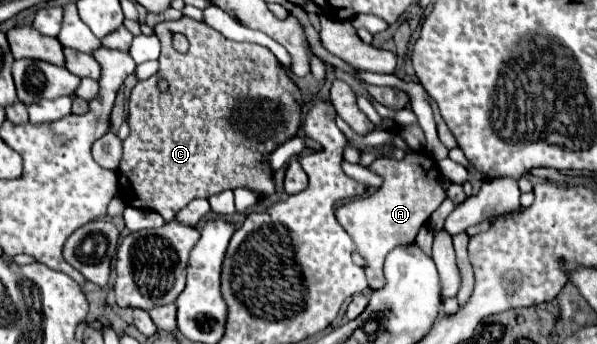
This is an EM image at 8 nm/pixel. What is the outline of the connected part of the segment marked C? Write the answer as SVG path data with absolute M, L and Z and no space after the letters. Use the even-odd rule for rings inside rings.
M181 17L179 21L163 21L163 23L159 23L155 27L155 35L161 41L159 71L157 71L157 75L153 75L153 77L145 79L145 81L139 81L133 87L133 91L131 91L131 97L129 97L129 125L131 125L131 133L123 141L123 159L121 159L121 165L119 165L119 171L129 179L135 197L143 203L143 207L153 209L167 223L171 223L175 219L177 211L181 211L189 201L199 199L199 197L211 197L211 195L221 193L225 189L245 187L245 189L251 189L253 193L259 193L259 195L273 195L275 193L275 177L273 177L273 171L267 165L267 157L281 143L285 143L285 141L289 141L289 139L293 139L297 135L297 131L301 127L301 121L303 121L303 111L301 111L303 109L303 101L301 101L303 93L301 93L301 89L285 73L285 69L281 67L281 63L277 61L277 57L267 47L255 45L255 43L237 43L237 41L231 41L231 39L223 37L219 31L211 29L209 25L205 25L201 21L195 21L195 19L189 19L189 17ZM173 33L183 33L189 39L189 51L187 53L177 53L173 49L173 45L171 45ZM159 79L167 79L169 81L169 89L167 91L159 91L157 89L157 81Z

